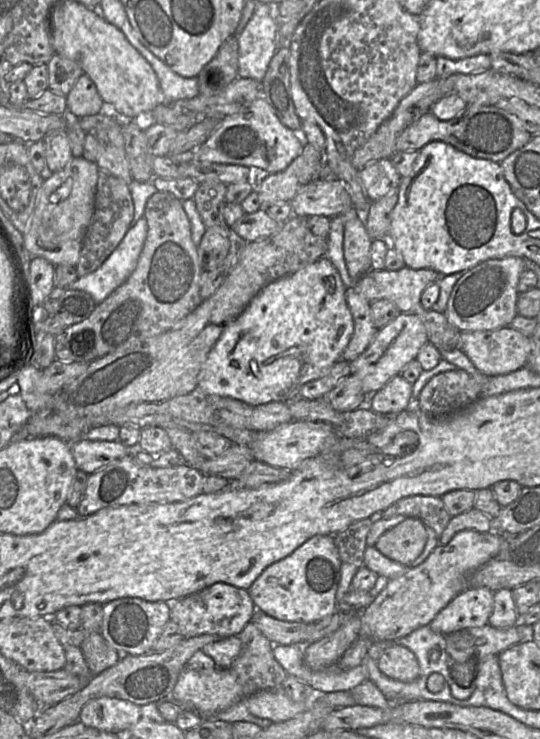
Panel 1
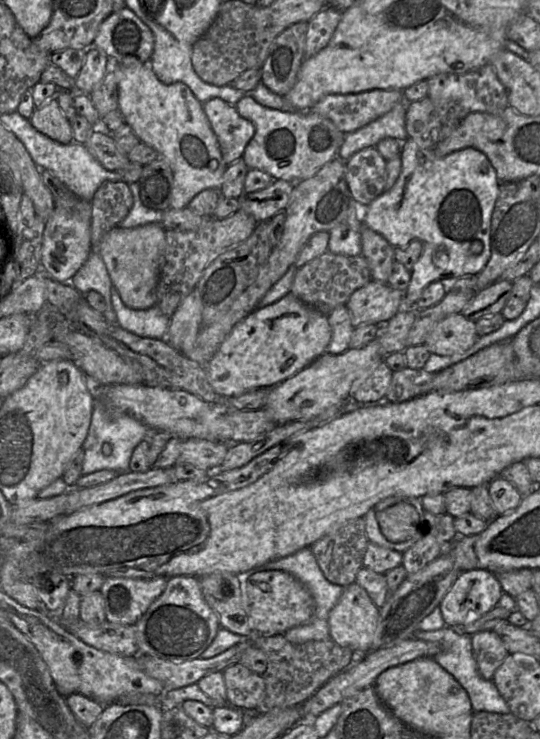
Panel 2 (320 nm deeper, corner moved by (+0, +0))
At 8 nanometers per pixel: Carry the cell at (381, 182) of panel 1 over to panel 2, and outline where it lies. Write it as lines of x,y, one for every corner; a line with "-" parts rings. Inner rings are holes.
372,146
356,152
346,161
346,183
351,196
363,208
385,191
386,164

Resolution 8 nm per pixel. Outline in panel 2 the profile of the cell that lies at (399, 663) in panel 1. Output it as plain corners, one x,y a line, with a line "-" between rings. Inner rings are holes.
356,582
343,587
343,592
328,618
330,639
341,647
353,650
357,655
366,655
380,649
379,609
367,592

